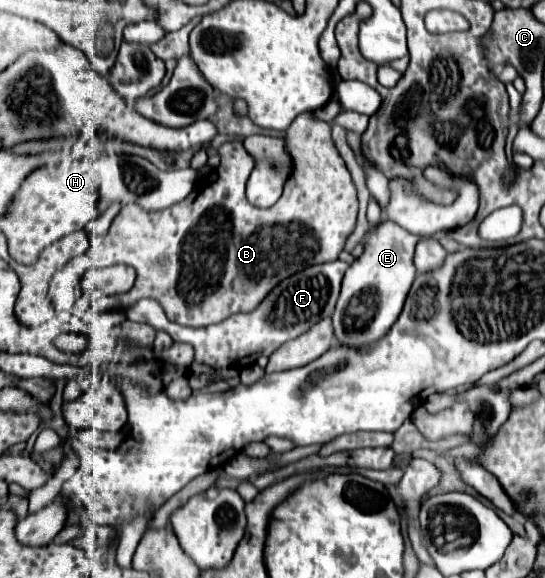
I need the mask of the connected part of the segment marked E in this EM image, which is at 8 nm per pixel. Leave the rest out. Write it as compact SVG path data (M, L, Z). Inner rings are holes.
M382 221L372 229L370 235L364 237L366 249L346 271L342 293L332 315L334 337L340 345L346 345L350 349L364 349L390 331L402 313L406 295L416 277L412 255L418 241L418 235L408 233L392 221Z

